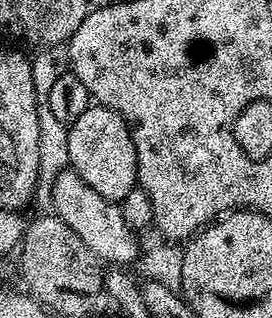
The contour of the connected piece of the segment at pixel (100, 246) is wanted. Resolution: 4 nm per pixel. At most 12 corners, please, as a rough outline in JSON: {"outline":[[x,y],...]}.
{"outline":[[75,170],[55,177],[58,215],[105,265],[139,254],[121,207]]}

